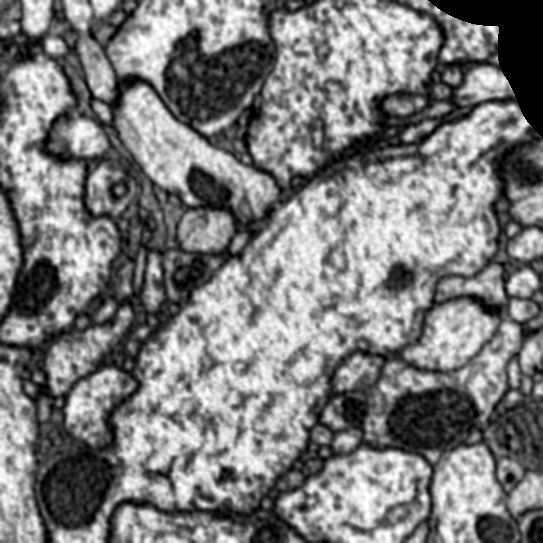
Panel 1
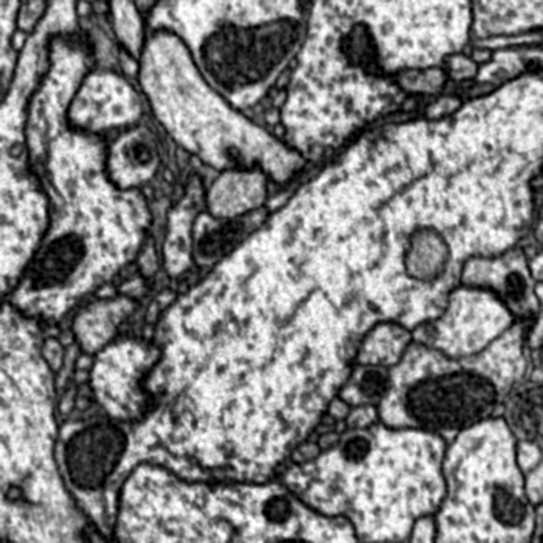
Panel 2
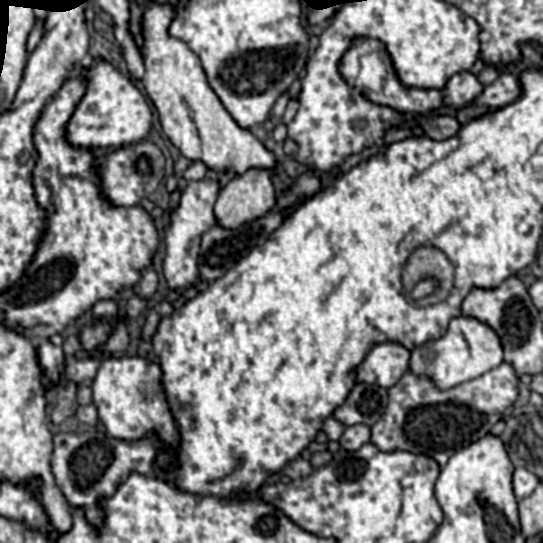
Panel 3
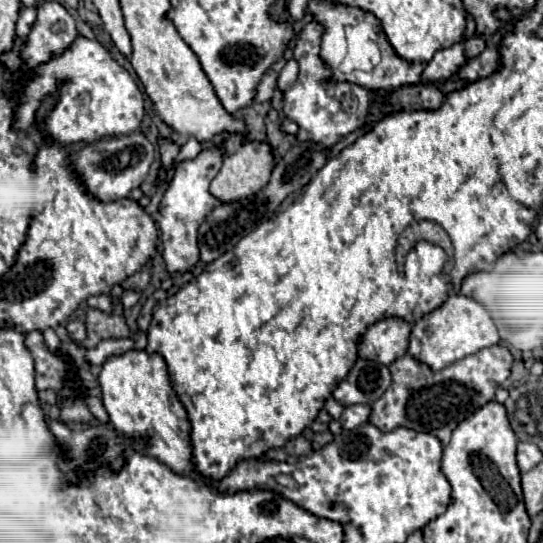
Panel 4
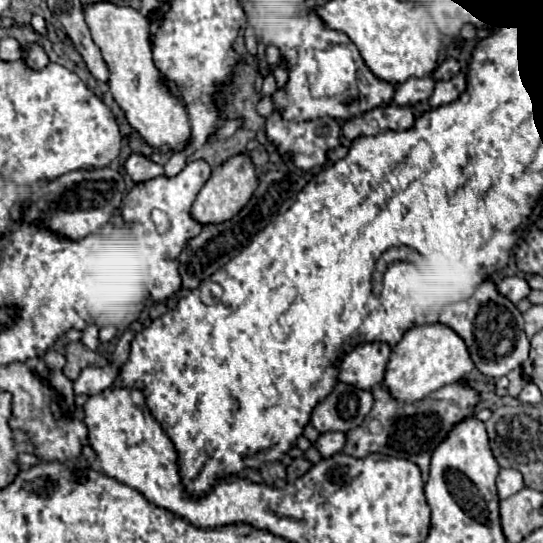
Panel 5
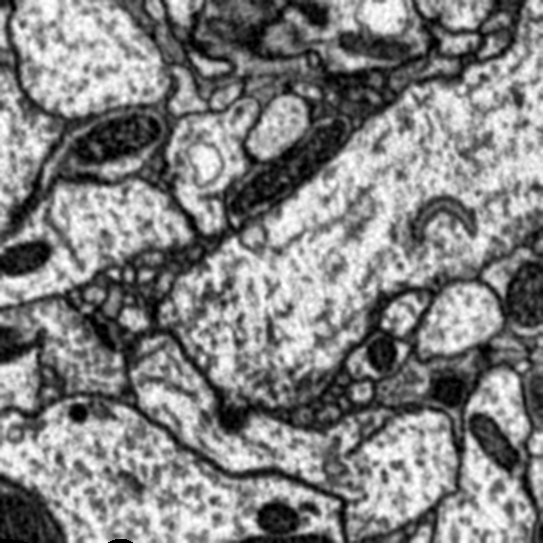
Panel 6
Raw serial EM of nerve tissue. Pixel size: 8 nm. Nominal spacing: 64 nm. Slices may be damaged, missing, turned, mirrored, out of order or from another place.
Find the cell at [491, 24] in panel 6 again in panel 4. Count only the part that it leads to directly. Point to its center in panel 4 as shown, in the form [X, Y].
[475, 45]

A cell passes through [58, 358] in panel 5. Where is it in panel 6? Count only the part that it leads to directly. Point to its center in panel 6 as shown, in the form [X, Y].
[93, 293]

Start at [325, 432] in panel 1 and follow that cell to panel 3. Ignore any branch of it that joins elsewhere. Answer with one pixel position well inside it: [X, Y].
[334, 431]

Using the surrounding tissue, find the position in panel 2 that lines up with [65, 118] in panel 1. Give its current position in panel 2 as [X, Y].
[98, 83]

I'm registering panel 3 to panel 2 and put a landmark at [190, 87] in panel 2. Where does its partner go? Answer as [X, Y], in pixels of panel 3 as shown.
[199, 102]

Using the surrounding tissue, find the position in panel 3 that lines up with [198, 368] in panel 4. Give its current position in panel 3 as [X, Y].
[196, 383]

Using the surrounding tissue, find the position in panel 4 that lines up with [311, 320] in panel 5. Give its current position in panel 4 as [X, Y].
[332, 292]

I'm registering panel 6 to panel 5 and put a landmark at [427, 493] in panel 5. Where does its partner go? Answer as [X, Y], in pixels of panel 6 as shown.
[460, 446]

